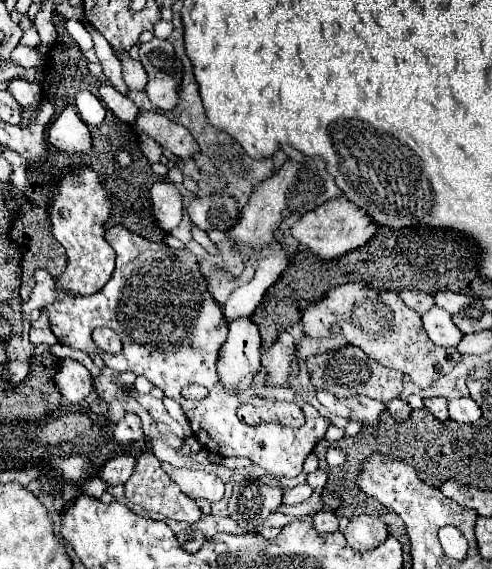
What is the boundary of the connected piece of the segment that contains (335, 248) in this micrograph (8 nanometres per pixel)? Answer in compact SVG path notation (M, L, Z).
M339 196L339 198L333 198L325 204L321 204L315 210L307 212L299 222L293 224L291 234L299 244L309 248L317 256L323 256L323 258L331 260L335 256L343 256L343 254L367 244L379 228L381 226L375 224L375 220L365 210L357 208L349 198Z

